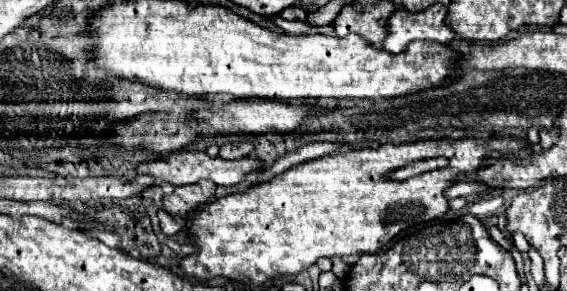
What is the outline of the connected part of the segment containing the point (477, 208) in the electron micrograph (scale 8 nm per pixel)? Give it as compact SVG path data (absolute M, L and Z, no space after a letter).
M496 196L489 199L482 199L477 203L468 204L467 209L469 213L476 217L482 217L495 213L502 205L503 198Z

